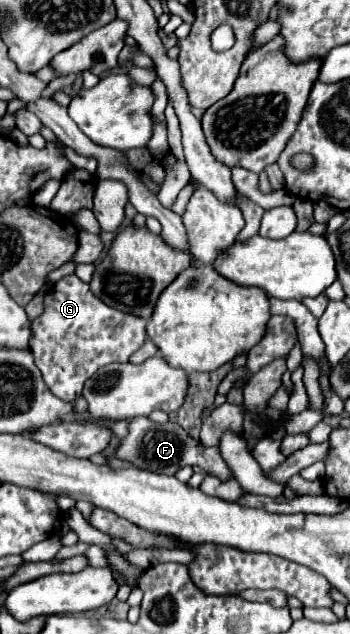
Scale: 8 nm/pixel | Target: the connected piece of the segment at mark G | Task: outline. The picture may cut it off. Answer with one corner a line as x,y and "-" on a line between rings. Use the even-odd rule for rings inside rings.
68,275
68,277
60,279
46,293
46,297
44,297
44,311
42,311
40,317
36,317
32,321
32,331
34,331
34,337
32,337
32,343
30,343
30,351
34,355
34,363
40,369
46,387
56,397
60,397
64,401
74,401
82,393
84,383
100,367
104,367
108,363
116,363
116,361
118,363
128,361
130,355
134,351
138,351
142,347
142,343
146,341
146,321
144,319
134,317
134,315
124,315
122,311
116,311
116,309
108,307
76,275

